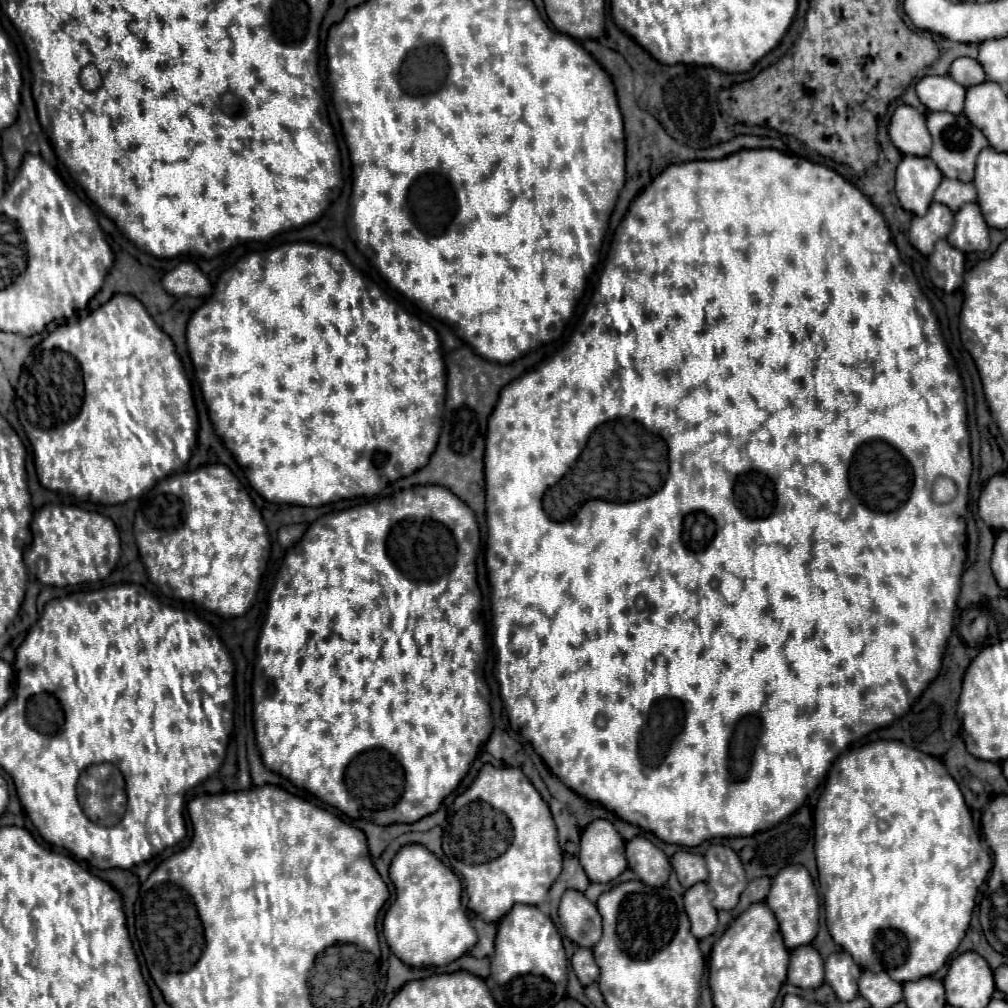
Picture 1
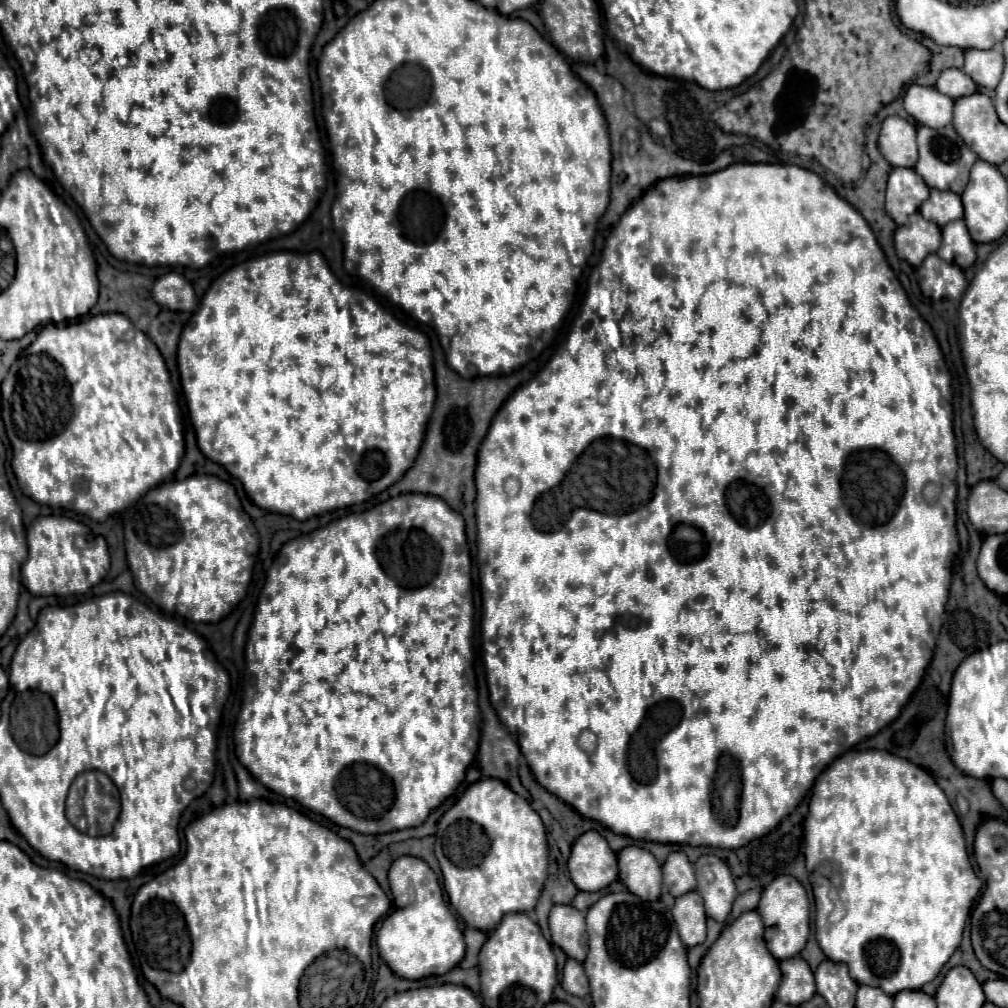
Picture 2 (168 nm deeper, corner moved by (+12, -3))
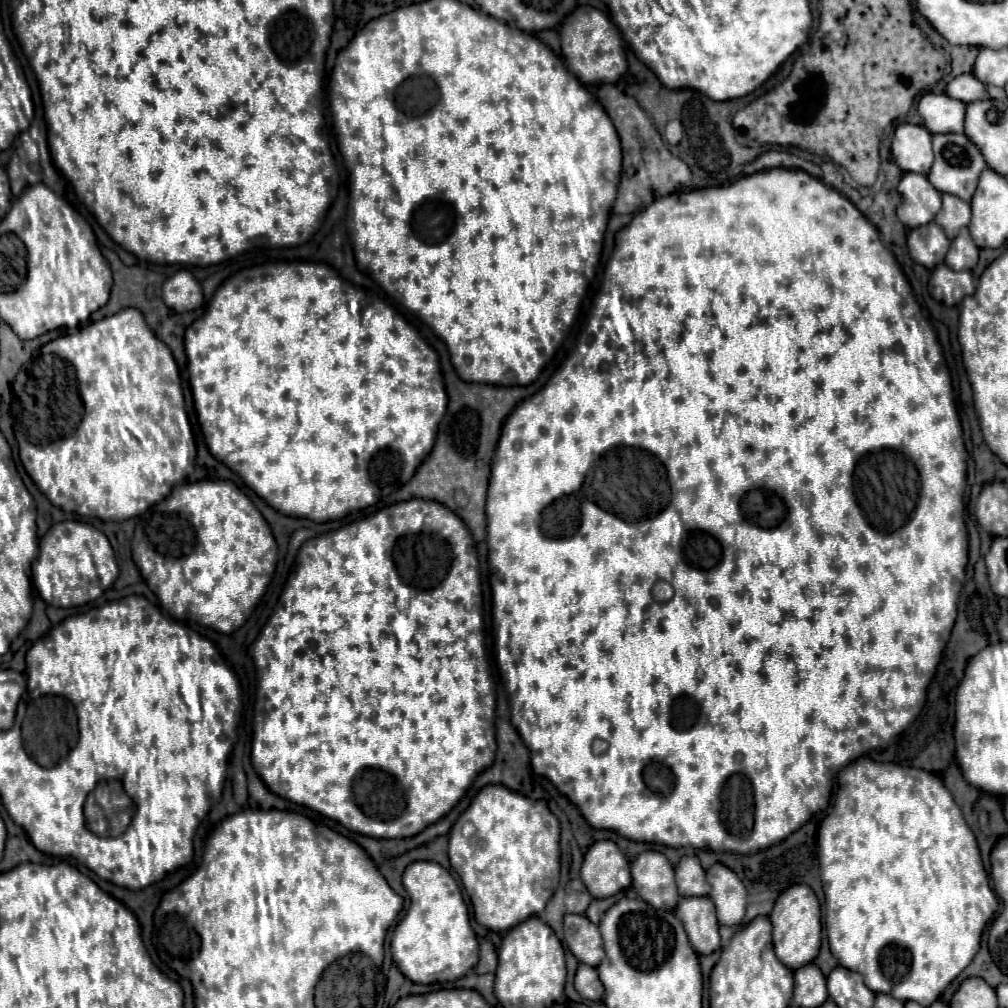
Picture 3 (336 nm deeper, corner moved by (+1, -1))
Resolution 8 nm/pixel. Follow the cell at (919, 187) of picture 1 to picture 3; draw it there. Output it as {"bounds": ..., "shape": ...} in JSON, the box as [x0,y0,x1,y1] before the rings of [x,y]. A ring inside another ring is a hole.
{"bounds":[896,172,940,228],"shape":[[[904,172],[898,184],[898,194],[902,196],[902,202],[898,204],[896,212],[900,222],[908,228],[928,224],[940,210],[940,192],[924,174]]]}

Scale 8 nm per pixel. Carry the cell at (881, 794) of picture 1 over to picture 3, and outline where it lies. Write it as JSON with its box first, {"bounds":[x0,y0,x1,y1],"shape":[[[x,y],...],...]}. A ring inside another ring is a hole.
{"bounds":[818,756,998,1006],"shape":[[[864,756],[844,766],[844,770],[840,770],[836,780],[838,780],[838,794],[836,794],[834,808],[820,822],[820,828],[818,828],[818,860],[820,860],[820,878],[826,900],[825,928],[830,950],[834,958],[840,962],[840,966],[860,972],[864,978],[864,984],[872,992],[884,992],[902,1002],[914,1000],[914,1002],[920,1002],[922,1006],[930,1006],[944,992],[944,988],[970,964],[970,960],[980,948],[980,936],[984,926],[998,910],[998,898],[990,888],[990,880],[980,858],[978,842],[970,826],[966,824],[960,806],[954,802],[950,790],[932,772],[926,772],[922,768],[912,768],[912,766],[898,766],[894,762],[874,762],[872,758]]]}

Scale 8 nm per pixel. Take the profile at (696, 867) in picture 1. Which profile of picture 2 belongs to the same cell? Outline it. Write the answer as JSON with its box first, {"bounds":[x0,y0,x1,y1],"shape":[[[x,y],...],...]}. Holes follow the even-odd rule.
{"bounds":[663,852,697,898],"shape":[[[671,852],[667,862],[663,864],[663,886],[675,898],[695,890],[697,880],[695,880],[693,864],[683,852]]]}

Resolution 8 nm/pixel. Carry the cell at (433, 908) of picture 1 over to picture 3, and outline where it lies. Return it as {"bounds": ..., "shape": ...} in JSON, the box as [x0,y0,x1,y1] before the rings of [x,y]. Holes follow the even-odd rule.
{"bounds":[390,862,478,984],"shape":[[[412,862],[406,866],[404,874],[402,874],[402,884],[410,896],[410,908],[406,912],[406,916],[396,924],[394,934],[392,934],[392,942],[390,942],[390,950],[392,950],[392,958],[396,962],[396,966],[402,970],[402,974],[406,978],[410,978],[416,984],[432,984],[432,982],[454,982],[458,978],[462,978],[468,970],[472,970],[478,962],[478,938],[474,934],[474,930],[470,928],[470,916],[468,916],[468,908],[462,900],[462,892],[460,886],[456,884],[456,880],[452,878],[452,874],[442,868],[436,862]]]}

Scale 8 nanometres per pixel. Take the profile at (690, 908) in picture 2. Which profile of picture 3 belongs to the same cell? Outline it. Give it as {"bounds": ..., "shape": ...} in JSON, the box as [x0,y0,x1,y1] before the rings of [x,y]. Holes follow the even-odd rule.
{"bounds":[676,896,720,954],"shape":[[[708,896],[684,898],[676,914],[684,922],[688,940],[698,954],[712,954],[720,946],[716,910]]]}

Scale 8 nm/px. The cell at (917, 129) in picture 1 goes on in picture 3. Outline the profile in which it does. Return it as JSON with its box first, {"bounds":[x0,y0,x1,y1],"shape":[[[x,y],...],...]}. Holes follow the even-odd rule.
{"bounds":[892,124,934,174],"shape":[[[900,124],[892,138],[892,158],[904,172],[928,174],[934,154],[932,154],[932,134],[924,126]]]}

